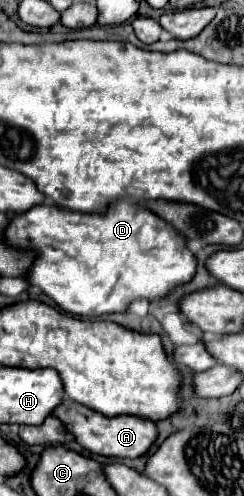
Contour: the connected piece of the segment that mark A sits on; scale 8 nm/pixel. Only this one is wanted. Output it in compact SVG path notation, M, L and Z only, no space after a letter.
M64 400L54 412L52 412L66 428L68 432L74 436L74 440L94 452L94 454L102 454L102 456L114 456L114 458L138 458L142 454L148 452L148 448L152 446L152 442L156 440L158 432L156 432L156 424L148 418L140 418L140 416L104 416L100 412L94 412L74 400Z

